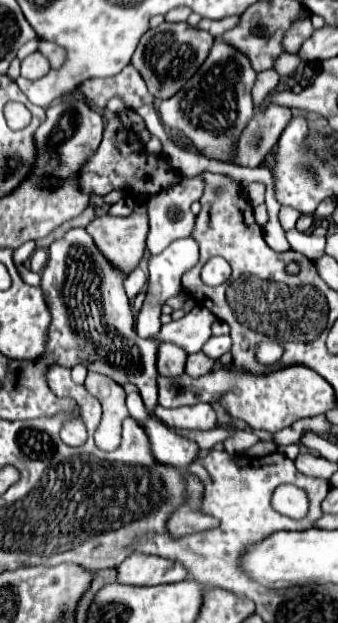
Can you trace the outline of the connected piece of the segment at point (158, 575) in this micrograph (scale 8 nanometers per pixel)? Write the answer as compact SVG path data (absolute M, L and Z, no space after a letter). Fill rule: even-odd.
M132 553L116 567L116 581L124 585L162 585L178 583L188 577L180 563L156 555Z

